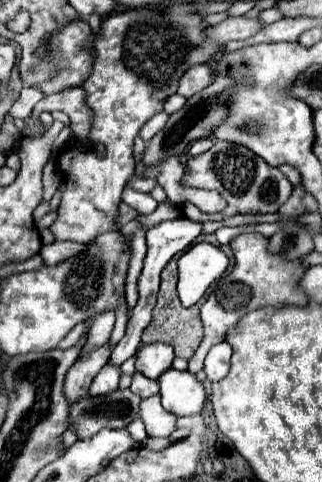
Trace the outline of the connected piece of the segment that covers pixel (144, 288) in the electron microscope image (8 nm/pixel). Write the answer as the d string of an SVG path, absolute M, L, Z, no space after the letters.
M187 217L161 221L161 223L157 223L157 225L147 229L147 257L145 257L145 267L143 267L141 277L139 277L139 301L137 301L137 305L131 311L131 319L127 323L123 339L115 345L115 349L111 353L113 365L123 365L139 349L141 335L143 335L145 327L151 323L151 311L155 307L155 297L157 297L157 291L159 291L159 273L161 273L161 269L167 265L167 261L175 253L185 251L199 235L201 235L201 225L195 223L195 221L189 221Z

